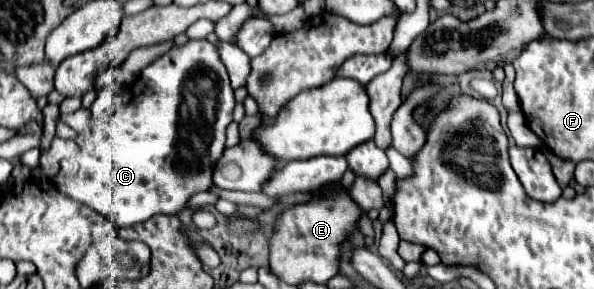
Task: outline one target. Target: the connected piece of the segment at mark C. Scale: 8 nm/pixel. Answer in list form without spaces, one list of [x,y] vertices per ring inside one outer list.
[[[200,39],[172,47],[150,63],[134,81],[132,101],[122,113],[112,115],[102,129],[98,129],[98,123],[96,127],[90,125],[76,153],[80,169],[74,179],[62,179],[60,189],[72,199],[102,213],[118,227],[142,223],[158,213],[174,215],[184,209],[190,195],[212,187],[212,167],[224,151],[224,131],[232,123],[234,105],[234,89],[230,87],[226,67],[214,43]]]

